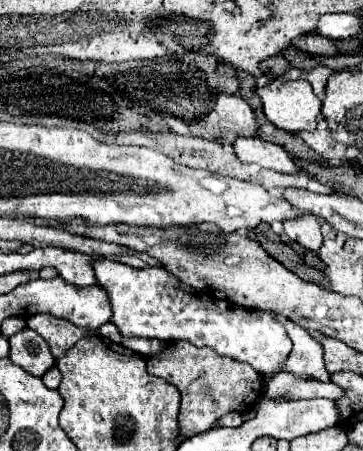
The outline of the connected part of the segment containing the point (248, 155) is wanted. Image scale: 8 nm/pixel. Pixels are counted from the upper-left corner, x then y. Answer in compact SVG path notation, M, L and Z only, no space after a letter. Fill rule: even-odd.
M239 138L235 140L235 154L241 162L253 162L263 168L271 168L281 174L301 172L295 158L279 144L265 142L261 138Z

